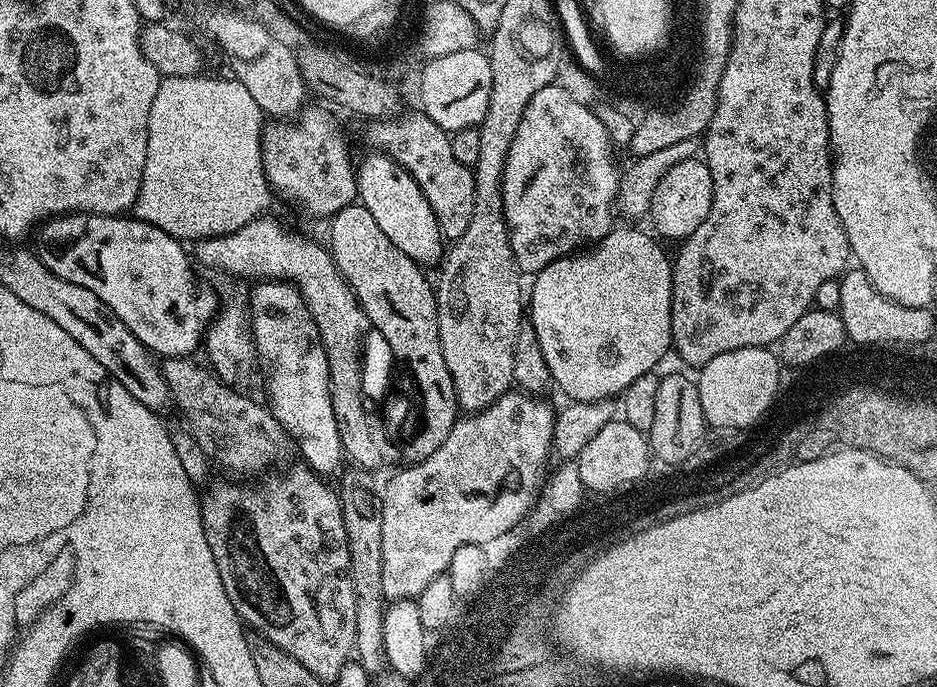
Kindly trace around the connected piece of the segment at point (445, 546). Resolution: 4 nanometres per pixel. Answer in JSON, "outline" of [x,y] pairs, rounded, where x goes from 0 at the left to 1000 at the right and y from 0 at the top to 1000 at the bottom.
{"outline":[[[543,568],[512,600],[492,604],[488,610],[487,619],[480,626],[480,632],[476,632],[476,643],[472,643],[472,649],[467,649],[467,655],[463,655],[463,661],[459,661],[459,667],[436,674],[434,677],[436,681],[431,681],[428,687],[423,687],[415,696],[414,706],[411,707],[410,716],[408,715],[406,722],[406,735],[408,737],[408,859],[410,860],[411,875],[438,873],[448,868],[450,859],[463,841],[477,834],[480,824],[480,812],[485,806],[485,801],[489,801],[489,795],[497,795],[498,792],[524,793],[534,777],[540,777],[545,770],[547,764],[546,755],[569,744],[568,732],[571,731],[572,722],[574,728],[578,716],[578,706],[583,699],[583,687],[580,687],[576,680],[584,670],[587,670],[589,622],[592,613],[591,594],[588,594],[581,584],[581,579],[554,568]]]}

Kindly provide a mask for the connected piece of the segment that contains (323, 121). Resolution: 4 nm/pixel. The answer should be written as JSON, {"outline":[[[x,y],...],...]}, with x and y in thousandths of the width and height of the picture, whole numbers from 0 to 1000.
{"outline":[[[326,156],[320,167],[311,178],[296,175],[283,179],[282,198],[277,202],[277,217],[282,229],[280,242],[286,261],[286,272],[290,275],[296,287],[308,291],[320,303],[326,303],[333,314],[347,314],[353,317],[361,306],[365,306],[370,297],[381,290],[380,282],[380,246],[371,229],[371,215],[363,199],[363,186],[359,175],[349,163],[351,159]]]}

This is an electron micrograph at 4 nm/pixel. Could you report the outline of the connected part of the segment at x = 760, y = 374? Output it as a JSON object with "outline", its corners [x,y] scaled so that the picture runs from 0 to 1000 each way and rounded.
{"outline":[[[823,505],[789,507],[758,527],[746,531],[743,566],[749,579],[751,616],[760,626],[795,624],[809,619],[811,610],[829,587],[832,562],[834,525]]]}

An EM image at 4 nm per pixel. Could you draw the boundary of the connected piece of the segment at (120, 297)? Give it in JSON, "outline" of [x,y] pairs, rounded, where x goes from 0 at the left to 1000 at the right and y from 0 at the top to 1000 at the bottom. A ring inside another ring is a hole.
{"outline":[[[95,309],[57,314],[42,328],[37,344],[36,365],[49,393],[62,399],[62,405],[70,410],[92,416],[92,422],[105,428],[105,434],[117,445],[123,460],[133,469],[139,483],[163,517],[171,521],[201,521],[206,517],[208,507],[210,511],[215,505],[223,472],[231,464],[235,434],[211,408],[193,351],[175,335],[169,335],[169,329],[160,329],[160,323],[152,323],[137,311],[106,314]]]}

